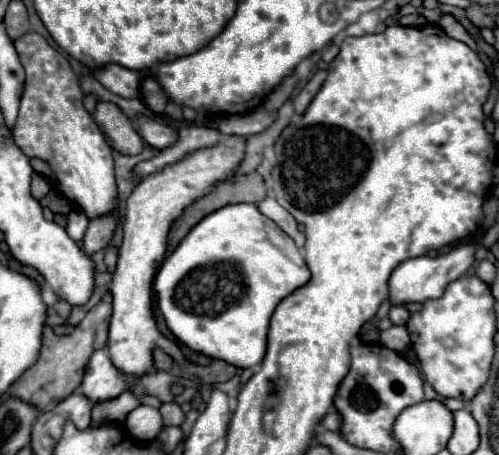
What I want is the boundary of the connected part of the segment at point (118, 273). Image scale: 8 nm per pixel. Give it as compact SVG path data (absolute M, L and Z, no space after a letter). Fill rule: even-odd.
M238 135L228 137L226 141L194 151L190 157L182 159L180 163L166 165L162 173L154 177L146 177L140 185L130 193L126 201L126 211L122 217L122 245L118 267L112 275L110 293L112 293L112 319L110 319L110 333L108 333L108 355L114 367L126 377L142 377L144 373L152 371L152 349L160 347L166 355L170 355L176 363L190 363L180 347L166 339L158 329L152 313L152 281L162 265L166 253L166 233L174 221L190 205L208 193L216 181L232 175L244 155L244 141Z

